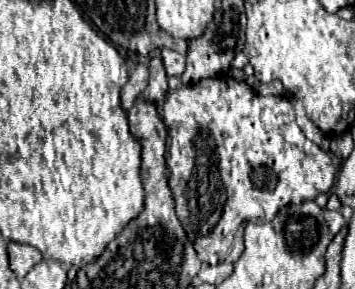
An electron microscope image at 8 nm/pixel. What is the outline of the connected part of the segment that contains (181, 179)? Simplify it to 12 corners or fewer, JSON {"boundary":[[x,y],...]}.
{"boundary":[[170,90],[176,216],[209,265],[334,186],[284,96]]}

